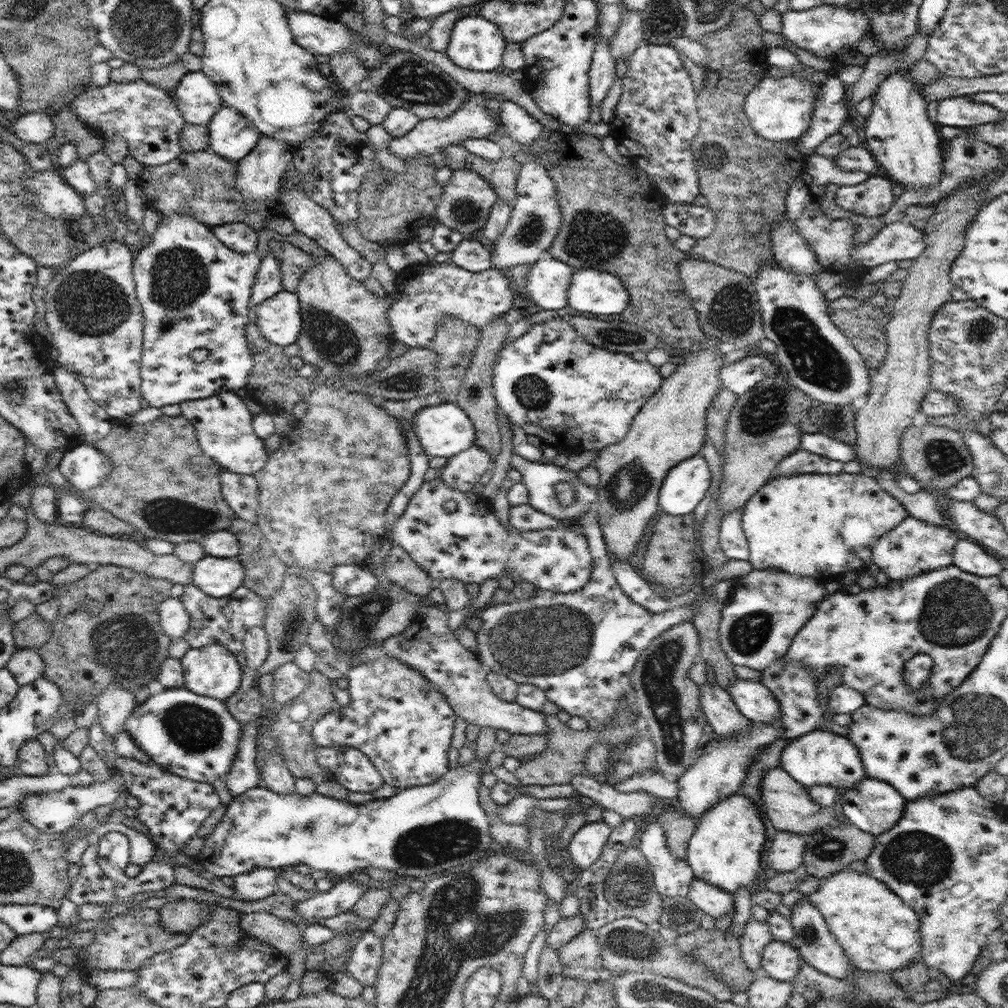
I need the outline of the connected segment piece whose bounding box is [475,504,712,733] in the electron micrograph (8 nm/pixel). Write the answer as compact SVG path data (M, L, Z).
M597 505L592 507L580 518L583 533L586 535L588 551L592 557L592 572L586 586L578 592L560 594L550 590L536 590L536 595L522 600L509 600L504 603L487 605L477 612L482 620L479 632L476 632L479 661L488 670L498 671L515 680L518 684L530 683L546 691L547 698L558 707L562 707L571 716L580 716L588 722L587 729L602 733L607 730L616 718L622 698L634 702L632 674L641 652L651 640L660 636L674 624L690 621L696 614L696 608L702 606L706 594L712 592L712 587L705 588L696 599L687 605L662 612L652 612L650 609L636 604L617 583L613 562L604 542L599 526Z

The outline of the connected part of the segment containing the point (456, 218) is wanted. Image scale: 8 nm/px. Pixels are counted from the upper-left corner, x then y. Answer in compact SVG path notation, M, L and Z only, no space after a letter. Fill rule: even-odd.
M462 168L453 171L448 184L444 184L444 192L440 204L437 206L437 223L444 224L453 230L458 230L462 235L482 230L490 216L490 209L494 207L499 196L497 192L474 170Z

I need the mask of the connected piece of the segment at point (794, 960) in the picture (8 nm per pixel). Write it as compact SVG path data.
M773 940L762 954L761 971L779 981L791 982L800 970L799 950L792 943Z

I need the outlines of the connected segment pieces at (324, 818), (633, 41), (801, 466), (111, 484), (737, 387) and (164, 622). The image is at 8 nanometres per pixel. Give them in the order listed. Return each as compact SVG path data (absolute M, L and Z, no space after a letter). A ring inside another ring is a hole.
M474 759L467 766L458 766L454 770L449 769L437 782L432 782L427 786L412 786L400 789L394 796L385 799L374 799L372 802L366 802L366 804L350 804L350 802L344 799L337 800L315 792L308 796L302 796L296 792L293 794L278 795L263 785L252 788L238 796L238 798L232 799L226 805L226 814L224 814L223 820L220 820L220 824L216 826L214 832L206 837L206 845L200 852L200 864L206 871L215 874L217 877L235 877L238 874L262 868L274 868L282 871L285 868L291 868L295 864L307 864L314 870L325 870L328 875L335 874L338 879L342 877L349 878L352 871L362 871L369 866L390 870L400 875L406 874L417 878L429 879L435 875L443 874L445 870L451 869L453 866L460 866L464 863L475 864L494 854L490 850L490 843L492 842L492 838L490 838L490 820L488 820L488 816L486 816L486 812L482 808L478 796L478 788L482 785L481 776L478 773L480 773L481 769L484 769L484 761L486 760L480 761Z
M619 4L622 12L622 22L616 30L616 35L610 37L610 54L618 60L626 60L634 54L634 50L642 43L645 36L643 31L644 14L626 10L622 4Z
M804 447L798 448L779 462L774 475L795 475L800 473L840 474L842 472L840 460L814 454Z
M184 415L167 416L145 423L125 423L115 421L110 433L94 444L102 453L108 455L114 463L114 468L106 482L92 488L87 494L93 498L93 503L106 512L110 512L130 522L134 528L142 532L148 539L160 538L175 545L191 540L200 540L207 534L228 529L236 514L224 501L221 492L221 466L204 454L196 430L192 422Z
M765 354L747 356L721 369L722 386L728 387L737 395L747 393L766 376L773 376L778 363Z
M168 597L158 608L159 621L166 636L173 641L184 638L190 626L190 615L180 597Z

